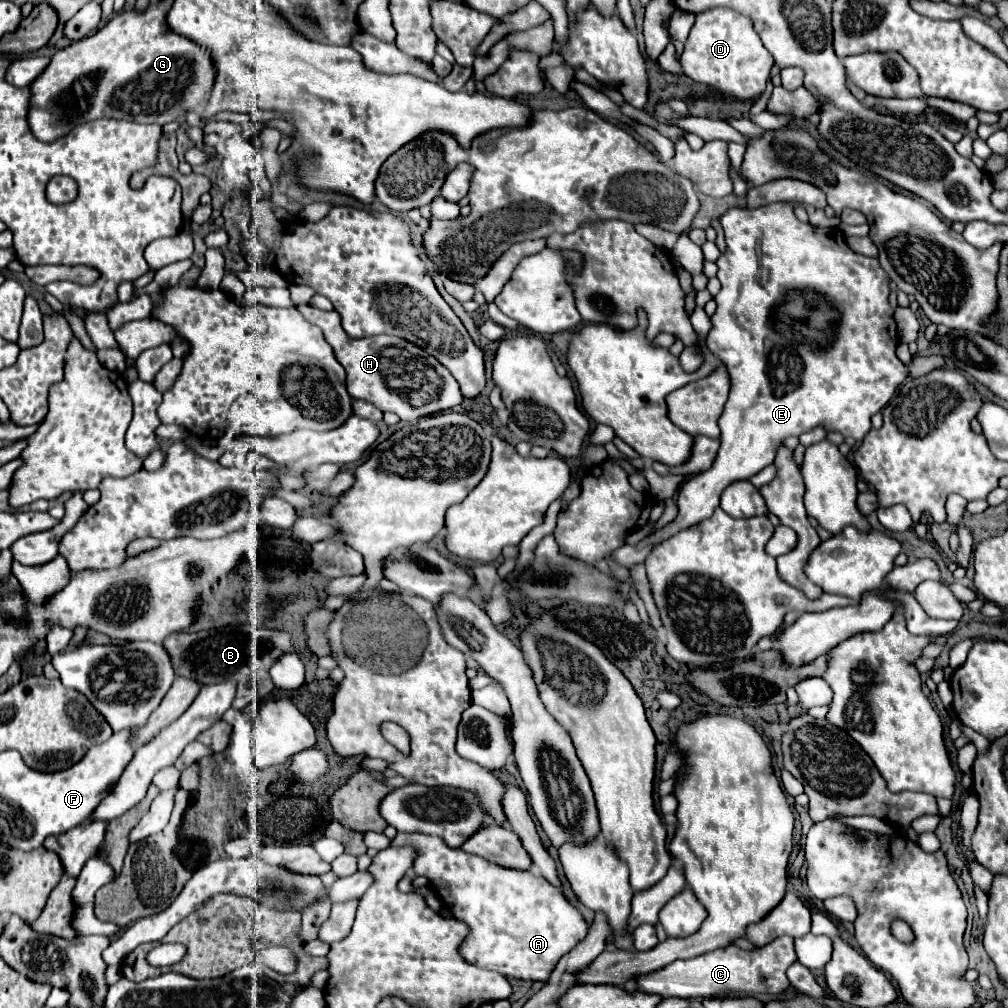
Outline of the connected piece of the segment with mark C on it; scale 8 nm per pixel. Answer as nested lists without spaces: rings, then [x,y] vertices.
[[[780,937],[764,947],[744,951],[740,947],[720,947],[712,953],[698,955],[686,961],[674,961],[652,975],[640,975],[634,979],[638,991],[660,995],[660,997],[716,997],[716,995],[758,995],[758,993],[782,993],[790,981],[786,979],[786,969],[796,961],[794,939]]]

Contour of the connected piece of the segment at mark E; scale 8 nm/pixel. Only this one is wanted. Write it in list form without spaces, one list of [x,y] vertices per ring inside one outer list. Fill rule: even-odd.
[[[770,203],[770,205],[758,207],[758,209],[740,209],[740,207],[734,207],[734,209],[726,211],[726,213],[720,217],[720,223],[722,223],[724,235],[726,235],[726,251],[724,251],[724,255],[716,261],[716,265],[718,265],[718,279],[720,279],[720,283],[722,283],[722,289],[720,289],[720,293],[714,297],[716,303],[718,303],[718,307],[716,307],[716,313],[710,317],[712,329],[710,329],[710,333],[708,333],[708,337],[706,337],[706,345],[708,345],[708,349],[726,365],[726,369],[728,369],[728,373],[730,373],[730,379],[732,379],[732,387],[730,387],[730,397],[728,397],[726,409],[724,409],[724,413],[722,413],[722,417],[720,417],[720,421],[718,421],[718,425],[720,425],[720,429],[722,429],[722,435],[720,435],[720,443],[722,443],[722,445],[720,445],[718,457],[716,457],[714,465],[712,465],[708,471],[698,473],[698,475],[694,475],[694,477],[686,479],[686,481],[680,485],[678,497],[676,497],[678,507],[680,507],[680,513],[678,513],[678,517],[668,525],[668,533],[676,533],[676,531],[680,531],[680,529],[686,529],[686,527],[690,527],[690,525],[700,523],[702,519],[708,519],[708,517],[714,513],[714,509],[720,505],[720,495],[722,495],[722,491],[724,491],[728,485],[736,483],[736,481],[746,481],[746,479],[750,479],[752,475],[756,475],[758,471],[762,471],[766,465],[772,465],[774,455],[776,455],[776,447],[778,447],[786,437],[790,437],[790,435],[796,435],[796,437],[798,437],[800,433],[806,433],[806,431],[810,431],[810,429],[816,427],[816,425],[824,425],[828,431],[840,431],[844,437],[854,437],[856,441],[863,441],[864,435],[870,431],[870,417],[872,417],[874,413],[878,413],[878,411],[892,399],[896,387],[906,379],[906,365],[904,365],[904,363],[896,357],[896,353],[894,353],[896,347],[898,347],[898,329],[896,329],[896,321],[894,321],[894,311],[892,311],[890,305],[888,305],[888,295],[890,295],[888,275],[886,275],[884,269],[880,267],[878,259],[872,259],[872,257],[864,257],[864,255],[860,255],[860,253],[854,253],[854,251],[846,245],[846,239],[844,239],[844,235],[842,235],[838,229],[822,229],[822,227],[814,227],[814,225],[810,225],[810,223],[800,223],[800,221],[796,219],[796,215],[794,215],[790,203]],[[788,287],[816,287],[818,291],[824,291],[824,295],[818,293],[816,289],[790,289],[790,291],[788,291]],[[768,315],[770,315],[770,319],[772,319],[772,323],[774,323],[774,327],[776,327],[776,331],[782,333],[782,335],[776,335],[776,331],[772,331],[772,327],[768,327]],[[838,319],[840,319],[840,335],[836,335],[836,343],[832,343],[832,347],[828,347],[828,351],[812,351],[812,347],[808,347],[808,343],[788,343],[788,339],[784,339],[784,335],[786,335],[786,337],[794,337],[794,339],[798,339],[798,341],[810,341],[812,345],[816,345],[816,343],[826,345],[826,343],[832,341],[832,337],[834,337],[834,333],[836,333],[836,323],[838,323]],[[822,323],[828,323],[828,337],[820,337],[820,333],[822,333],[822,327],[820,327],[820,325],[822,325]]]

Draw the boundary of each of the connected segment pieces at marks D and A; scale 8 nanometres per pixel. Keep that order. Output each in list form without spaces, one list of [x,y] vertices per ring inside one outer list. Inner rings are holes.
[[[718,7],[696,15],[696,23],[686,39],[680,63],[684,67],[684,75],[692,81],[710,85],[724,95],[748,101],[766,89],[774,59],[764,49],[748,17],[732,9]]]
[[[398,833],[390,845],[410,845],[416,851],[412,871],[428,877],[432,891],[444,907],[468,925],[470,933],[460,945],[460,955],[480,969],[514,979],[548,981],[558,959],[586,937],[588,925],[576,907],[552,883],[530,869],[520,871],[488,863],[460,847],[448,847],[434,835]]]

